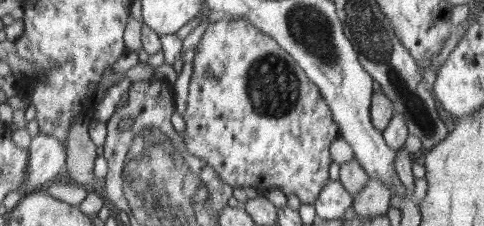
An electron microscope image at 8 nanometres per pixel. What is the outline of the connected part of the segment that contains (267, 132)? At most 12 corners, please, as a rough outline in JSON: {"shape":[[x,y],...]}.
{"shape":[[248,20],[210,23],[182,131],[232,188],[313,205],[341,127]]}

